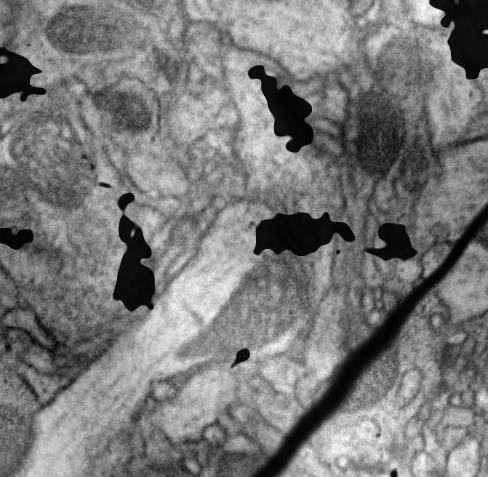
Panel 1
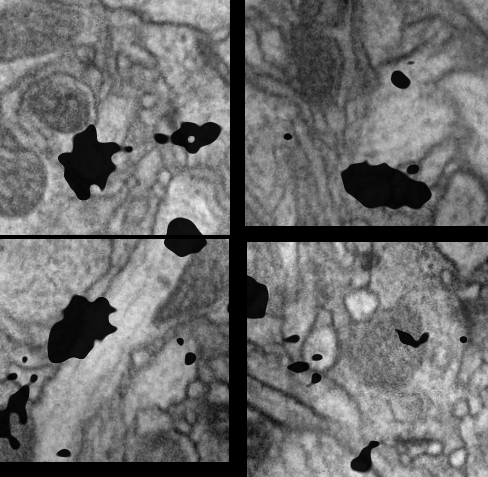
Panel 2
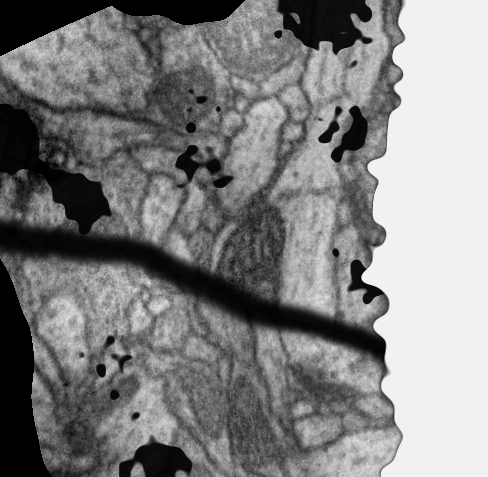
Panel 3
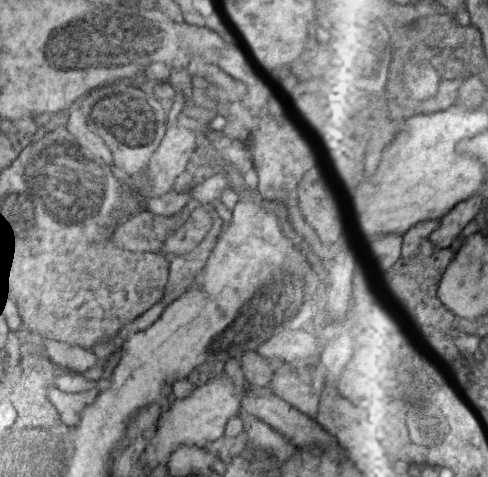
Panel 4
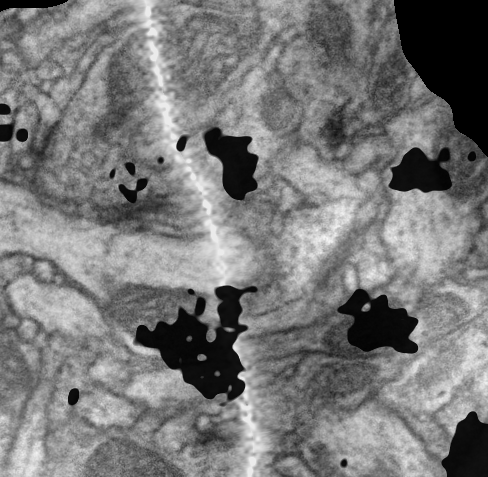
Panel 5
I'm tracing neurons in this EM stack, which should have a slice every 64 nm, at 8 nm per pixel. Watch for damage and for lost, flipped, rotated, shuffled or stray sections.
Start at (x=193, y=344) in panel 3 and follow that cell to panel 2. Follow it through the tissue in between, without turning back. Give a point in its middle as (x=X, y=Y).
(x=335, y=116)

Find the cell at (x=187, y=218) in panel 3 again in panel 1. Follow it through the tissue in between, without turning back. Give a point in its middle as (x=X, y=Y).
(x=282, y=374)

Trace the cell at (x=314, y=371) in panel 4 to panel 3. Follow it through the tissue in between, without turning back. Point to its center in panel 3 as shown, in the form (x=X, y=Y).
(x=158, y=157)

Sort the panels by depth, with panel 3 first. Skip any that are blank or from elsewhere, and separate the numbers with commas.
3, 5, 1, 2, 4

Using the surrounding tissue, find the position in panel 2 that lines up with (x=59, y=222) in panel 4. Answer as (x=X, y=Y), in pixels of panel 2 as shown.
(x=2, y=213)

